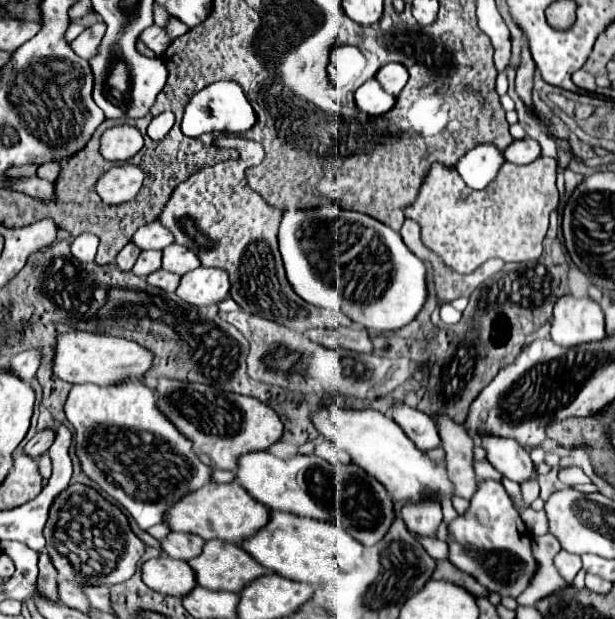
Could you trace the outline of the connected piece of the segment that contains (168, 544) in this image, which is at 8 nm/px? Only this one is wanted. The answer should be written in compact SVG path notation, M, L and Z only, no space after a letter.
M172 532L164 540L160 540L162 550L176 560L192 560L202 554L204 540L196 534L182 534L182 532Z

